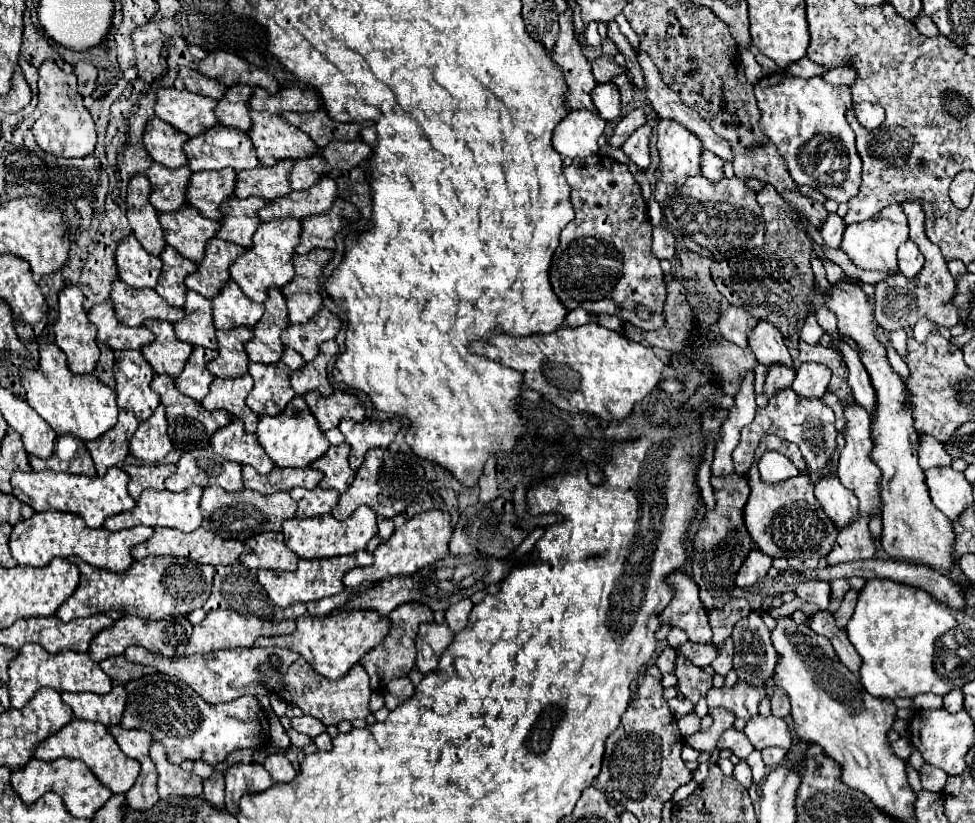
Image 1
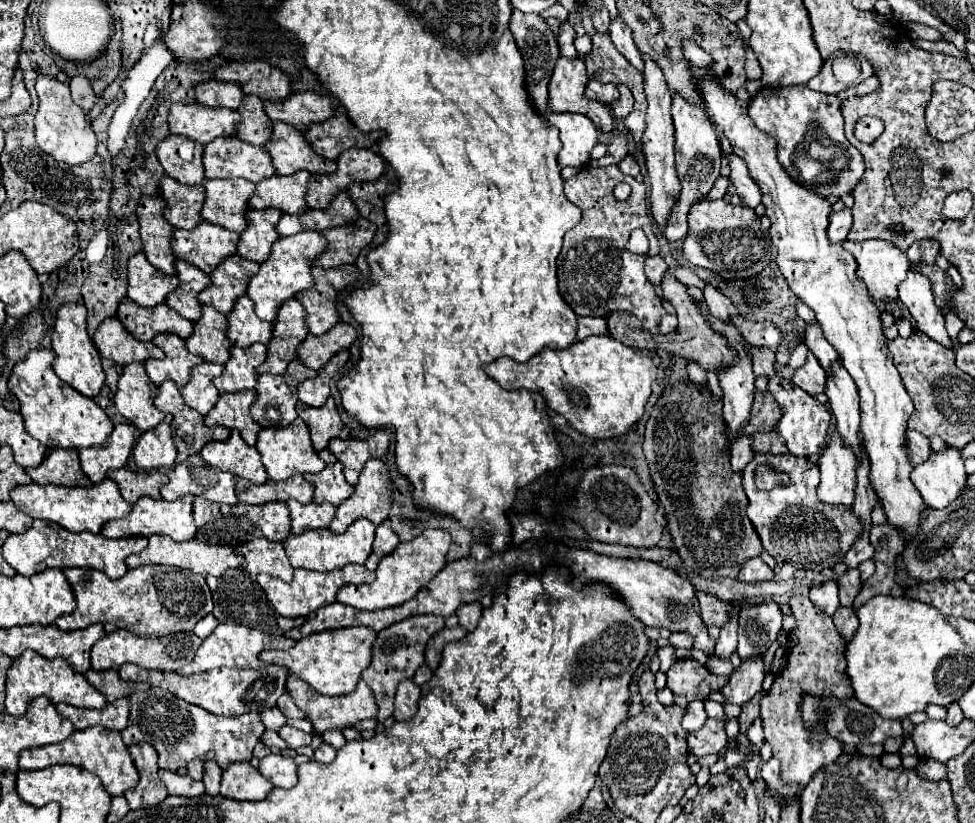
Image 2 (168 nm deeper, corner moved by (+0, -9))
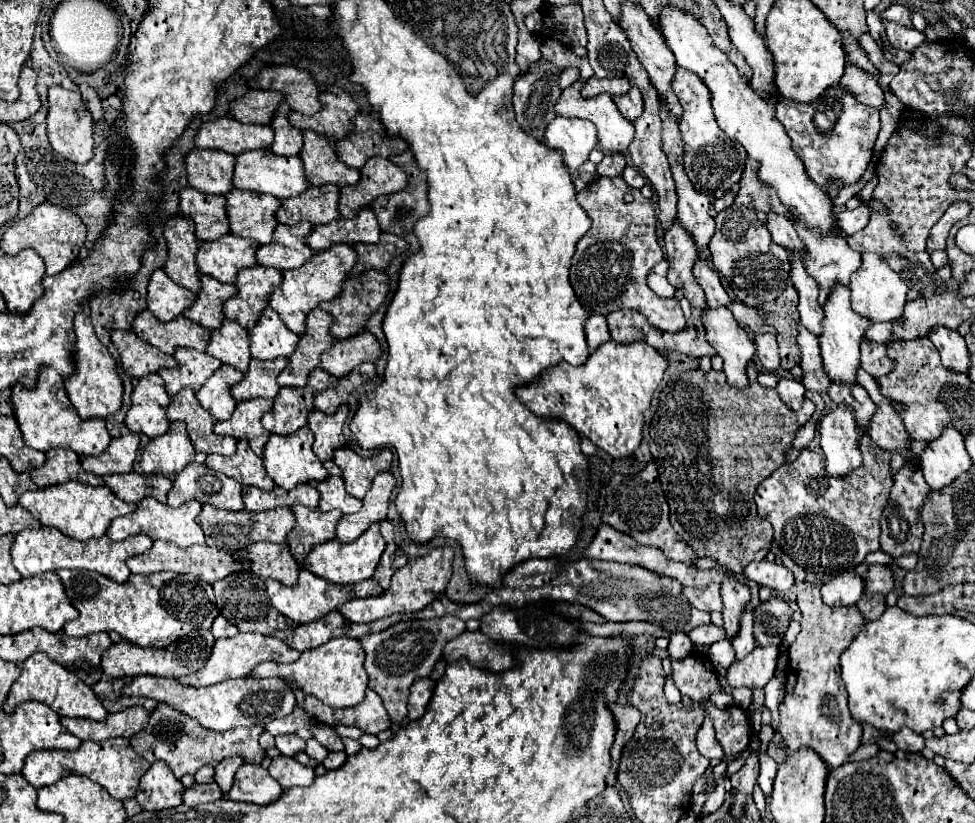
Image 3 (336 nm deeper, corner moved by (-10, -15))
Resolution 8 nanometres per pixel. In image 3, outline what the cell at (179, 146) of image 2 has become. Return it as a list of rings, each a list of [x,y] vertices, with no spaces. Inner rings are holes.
[[[195,150],[187,154],[189,184],[205,194],[227,194],[233,190],[235,156],[219,150]]]

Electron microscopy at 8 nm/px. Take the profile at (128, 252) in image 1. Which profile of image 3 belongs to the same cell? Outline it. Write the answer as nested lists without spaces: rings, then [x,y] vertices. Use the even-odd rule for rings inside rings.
[[[157,270],[151,276],[147,288],[149,288],[147,308],[161,322],[169,322],[179,314],[183,314],[183,310],[187,310],[197,298],[197,294],[193,294],[191,290],[175,284],[163,270]]]

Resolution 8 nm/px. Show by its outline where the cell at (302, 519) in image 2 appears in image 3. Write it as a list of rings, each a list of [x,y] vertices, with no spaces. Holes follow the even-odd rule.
[[[295,504],[291,510],[295,514],[297,524],[287,534],[287,546],[291,556],[297,560],[297,564],[303,566],[303,560],[317,544],[333,540],[335,526],[341,518],[341,512],[335,512],[335,510],[321,512],[319,508],[311,510],[303,504]]]

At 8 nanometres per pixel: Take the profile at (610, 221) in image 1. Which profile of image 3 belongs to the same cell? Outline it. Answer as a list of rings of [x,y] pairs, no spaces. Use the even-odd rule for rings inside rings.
[[[621,176],[595,178],[577,194],[577,202],[593,222],[589,232],[577,242],[571,264],[571,286],[583,308],[603,316],[613,310],[639,310],[653,326],[665,332],[683,330],[685,316],[679,302],[661,298],[647,286],[649,270],[665,258],[655,232],[653,202],[643,198],[637,188],[627,186]],[[625,194],[631,194],[633,200],[625,202]]]

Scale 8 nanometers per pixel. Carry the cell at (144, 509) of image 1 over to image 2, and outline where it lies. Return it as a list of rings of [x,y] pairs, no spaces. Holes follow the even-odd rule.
[[[193,494],[185,498],[167,502],[167,500],[153,500],[153,498],[139,498],[133,506],[131,514],[117,520],[107,522],[101,530],[105,538],[125,538],[125,536],[153,536],[153,534],[167,534],[177,542],[191,540],[195,536],[195,520],[193,520]]]

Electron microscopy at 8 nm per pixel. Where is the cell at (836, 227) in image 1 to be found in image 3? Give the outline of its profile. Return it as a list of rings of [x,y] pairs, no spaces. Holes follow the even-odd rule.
[[[861,206],[861,208],[845,210],[843,214],[839,214],[837,216],[837,224],[839,224],[839,228],[843,228],[851,236],[851,234],[855,234],[855,232],[859,232],[859,230],[863,230],[867,226],[869,216],[871,216],[869,208]]]

